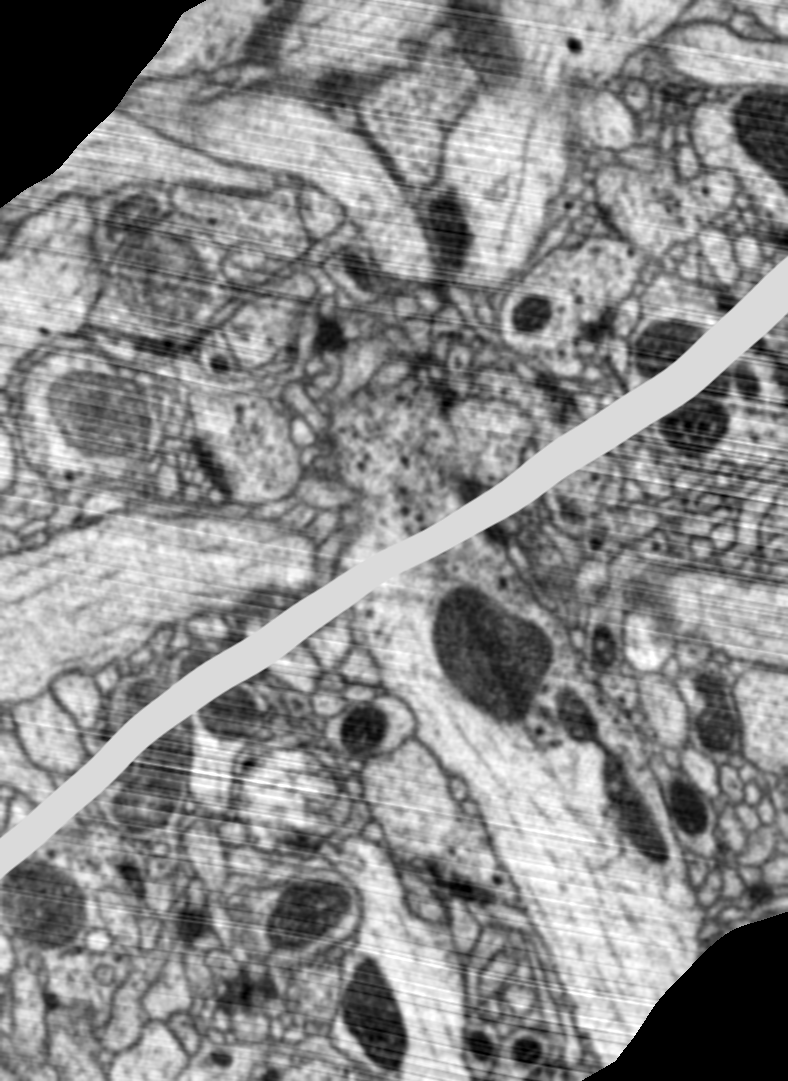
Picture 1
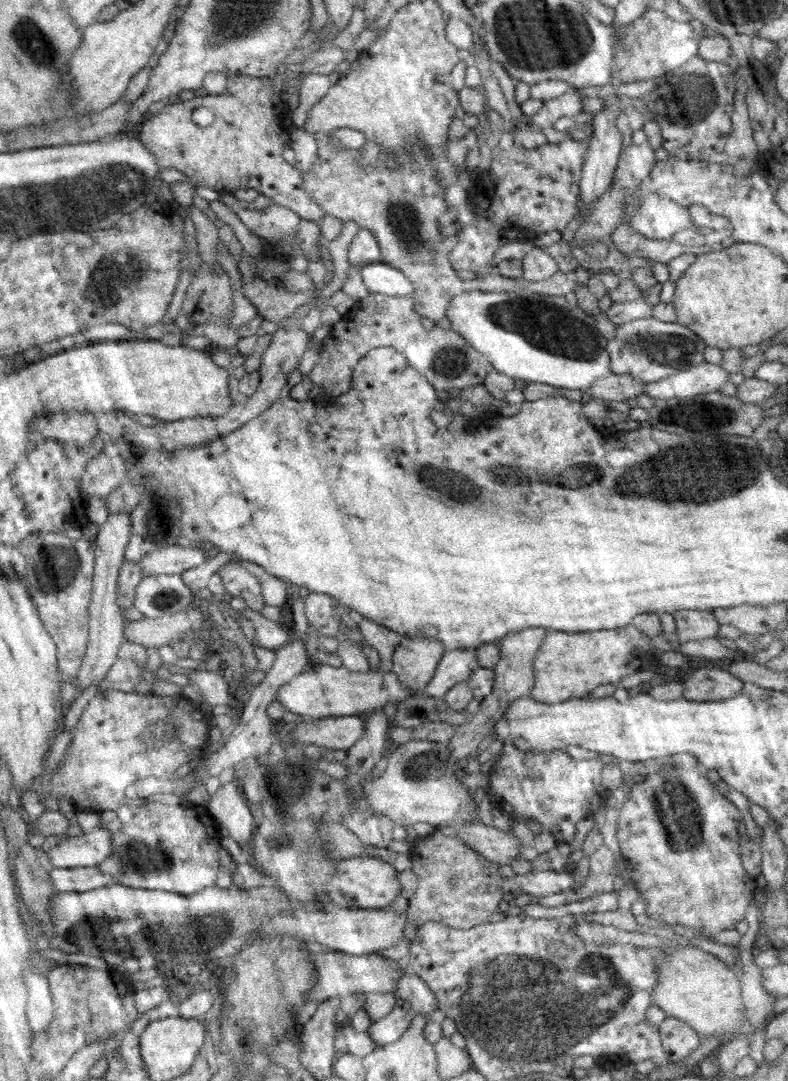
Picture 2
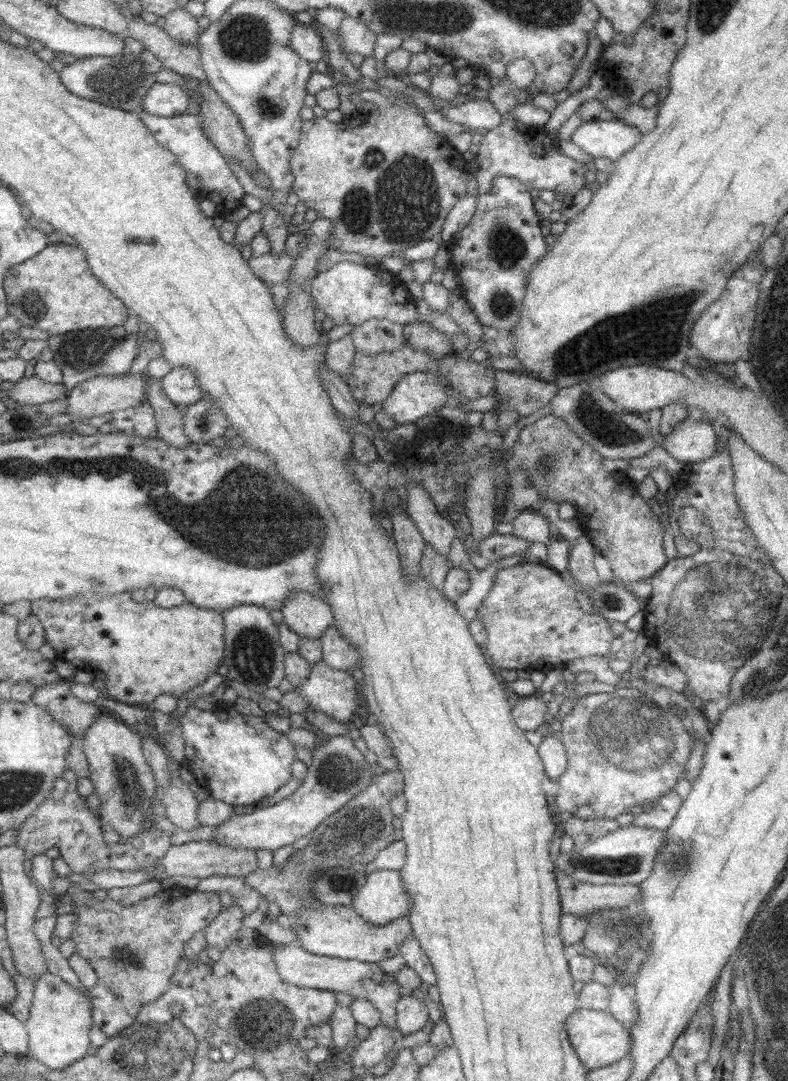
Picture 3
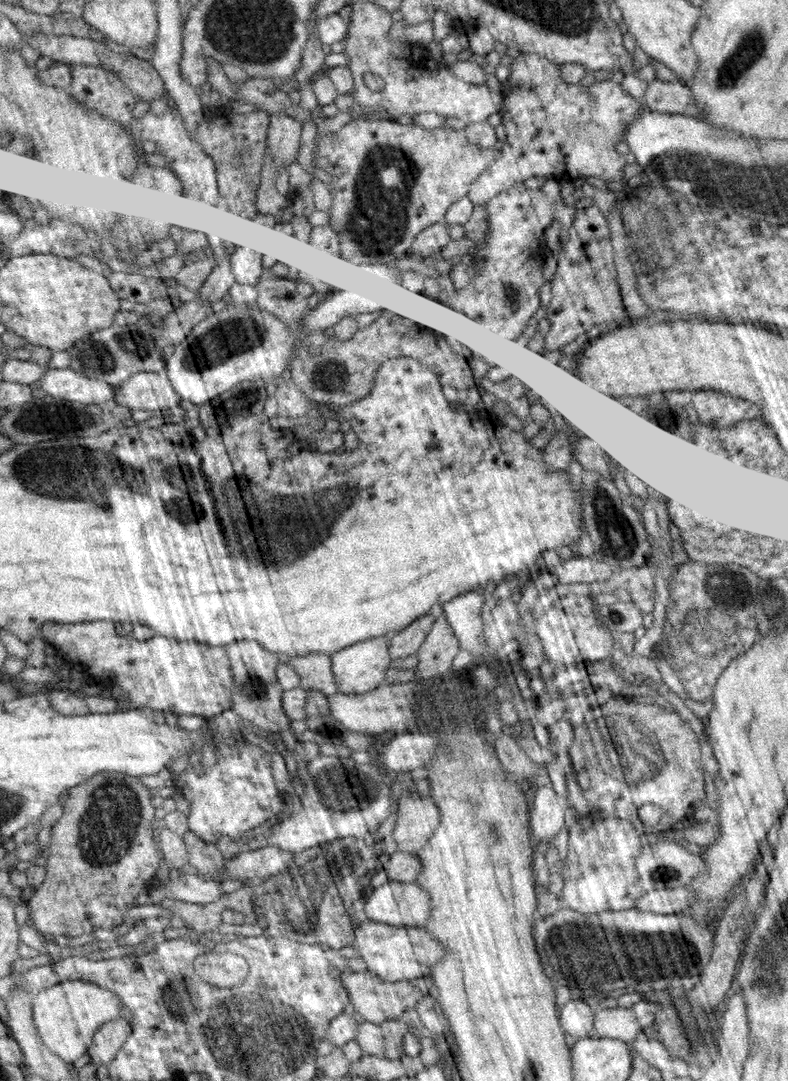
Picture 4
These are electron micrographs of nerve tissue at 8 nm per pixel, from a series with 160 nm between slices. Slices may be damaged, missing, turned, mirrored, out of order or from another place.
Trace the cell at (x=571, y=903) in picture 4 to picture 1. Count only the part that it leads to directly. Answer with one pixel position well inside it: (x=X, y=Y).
(x=31, y=497)

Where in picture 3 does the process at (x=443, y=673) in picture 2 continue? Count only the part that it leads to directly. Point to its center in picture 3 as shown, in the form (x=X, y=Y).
(x=309, y=617)

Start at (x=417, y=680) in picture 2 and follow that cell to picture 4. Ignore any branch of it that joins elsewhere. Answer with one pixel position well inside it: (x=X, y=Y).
(x=360, y=669)

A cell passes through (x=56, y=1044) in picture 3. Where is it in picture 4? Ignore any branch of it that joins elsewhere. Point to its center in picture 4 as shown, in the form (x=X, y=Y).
(x=68, y=1016)

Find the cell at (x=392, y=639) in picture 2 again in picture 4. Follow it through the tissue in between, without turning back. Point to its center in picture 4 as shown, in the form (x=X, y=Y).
(x=405, y=643)

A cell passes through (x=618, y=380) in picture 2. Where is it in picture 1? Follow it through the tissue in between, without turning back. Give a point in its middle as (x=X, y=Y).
(x=661, y=702)

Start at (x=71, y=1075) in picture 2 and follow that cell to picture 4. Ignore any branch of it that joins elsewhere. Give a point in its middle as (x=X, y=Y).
(x=651, y=1051)

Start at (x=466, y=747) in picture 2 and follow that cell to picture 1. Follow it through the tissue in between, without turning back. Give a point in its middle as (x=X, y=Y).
(x=361, y=732)

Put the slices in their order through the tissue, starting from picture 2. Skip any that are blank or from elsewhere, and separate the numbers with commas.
2, 4, 1, 3

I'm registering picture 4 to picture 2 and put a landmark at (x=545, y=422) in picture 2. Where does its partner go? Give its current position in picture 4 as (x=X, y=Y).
(x=237, y=432)

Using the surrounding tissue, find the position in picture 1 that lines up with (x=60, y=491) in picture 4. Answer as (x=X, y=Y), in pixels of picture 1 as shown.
(x=613, y=819)

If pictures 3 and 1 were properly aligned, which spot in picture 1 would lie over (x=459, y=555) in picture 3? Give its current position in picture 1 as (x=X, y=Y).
(x=342, y=483)

